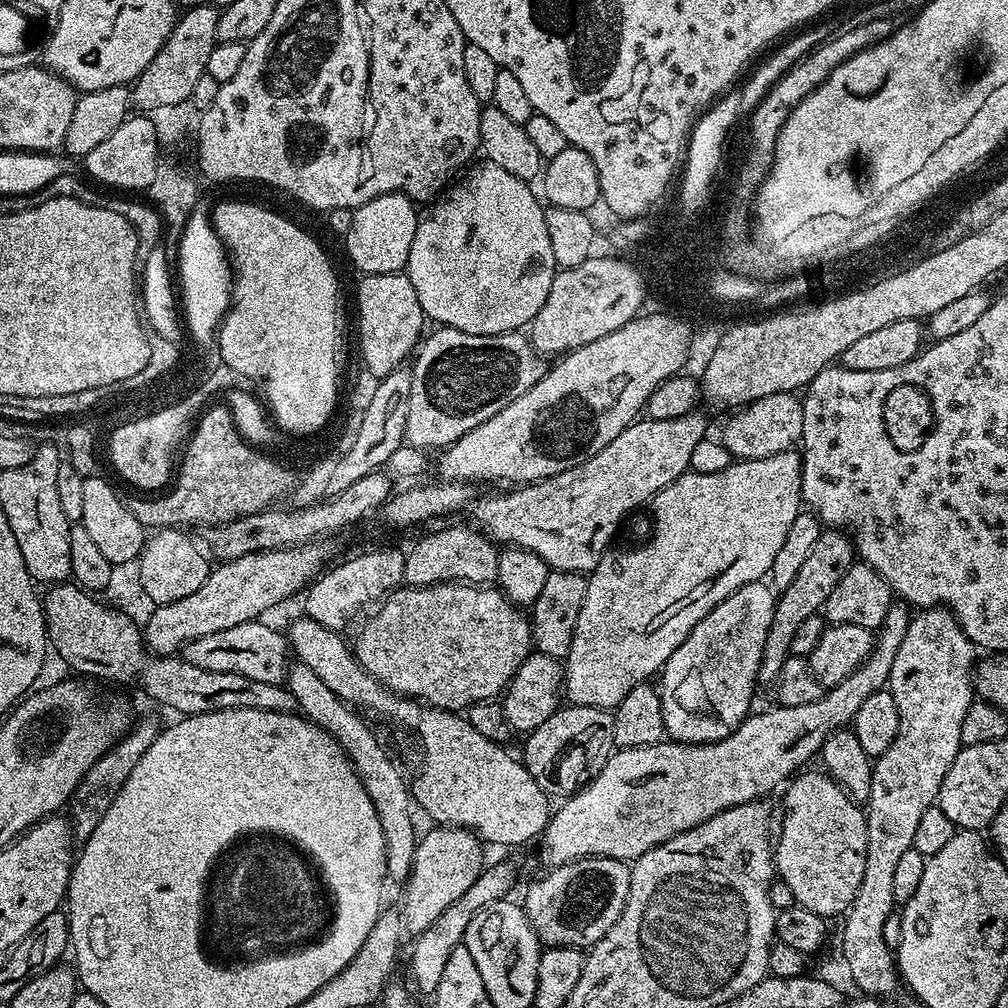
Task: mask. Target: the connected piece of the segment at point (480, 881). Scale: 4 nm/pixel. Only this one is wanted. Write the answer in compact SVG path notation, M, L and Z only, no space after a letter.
M500 860L497 864L489 863L474 882L474 886L468 887L466 894L462 894L462 898L450 902L450 906L446 906L446 910L442 910L442 914L438 914L438 918L434 918L434 922L430 922L430 926L426 926L426 930L415 937L413 944L416 945L412 948L413 982L411 983L417 993L435 993L438 981L442 978L442 969L446 966L446 958L450 956L454 946L463 944L466 926L470 926L470 918L474 918L478 910L490 906L490 902L509 899L508 891L515 884L516 864L514 861Z

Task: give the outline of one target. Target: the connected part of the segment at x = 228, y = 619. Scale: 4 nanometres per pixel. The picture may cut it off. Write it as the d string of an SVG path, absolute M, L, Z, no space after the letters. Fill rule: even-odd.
M324 542L296 544L293 548L271 548L269 552L251 552L242 558L225 560L217 563L209 571L206 582L194 590L194 594L186 594L186 598L178 598L178 602L161 604L156 613L143 625L145 641L157 656L170 656L179 653L189 640L202 638L202 634L215 634L218 630L230 630L230 626L242 626L242 622L261 619L271 608L279 606L283 600L291 598L295 592L303 593L325 571L328 560L328 548Z

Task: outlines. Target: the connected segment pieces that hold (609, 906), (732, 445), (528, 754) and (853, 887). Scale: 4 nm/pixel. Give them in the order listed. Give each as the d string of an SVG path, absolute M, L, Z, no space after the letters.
M583 856L581 860L572 860L557 868L548 868L541 880L536 880L524 892L522 907L536 937L541 945L549 948L578 948L587 950L597 944L601 938L618 922L630 894L631 867L623 860L605 856Z
M795 393L767 395L731 415L734 417L725 424L720 436L722 444L735 459L753 460L787 452L803 439L803 413L803 401Z
M581 704L561 707L553 716L546 718L542 726L538 726L533 732L527 733L524 744L524 756L522 763L538 786L549 793L564 792L571 794L579 792L588 781L600 773L602 766L611 758L617 747L616 735L614 734L614 715L606 708L591 708Z
M820 770L808 771L801 771L787 785L789 788L784 796L784 821L781 824L779 821L778 835L774 840L776 876L784 880L790 890L794 890L794 898L799 907L814 910L814 914L825 918L839 917L852 907L854 894L858 894L858 886L862 886L862 873L866 870L868 818L865 809L849 798L847 792L831 776Z

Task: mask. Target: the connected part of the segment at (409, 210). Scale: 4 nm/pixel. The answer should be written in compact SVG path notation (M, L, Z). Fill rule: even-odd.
M391 192L374 197L354 211L354 222L350 222L350 234L342 237L348 251L348 260L357 268L357 273L394 274L404 272L410 258L410 245L414 243L414 230L418 219L417 205L409 196Z

